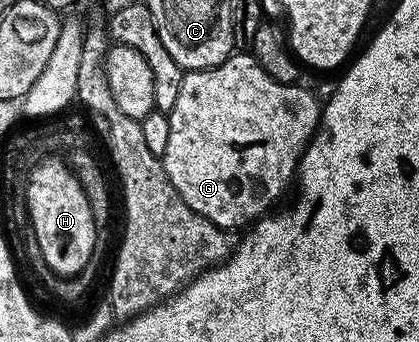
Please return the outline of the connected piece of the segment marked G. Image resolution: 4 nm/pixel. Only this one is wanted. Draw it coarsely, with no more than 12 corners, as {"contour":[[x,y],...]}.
{"contour":[[249,52],[187,72],[160,160],[235,231],[295,180],[320,101]]}

